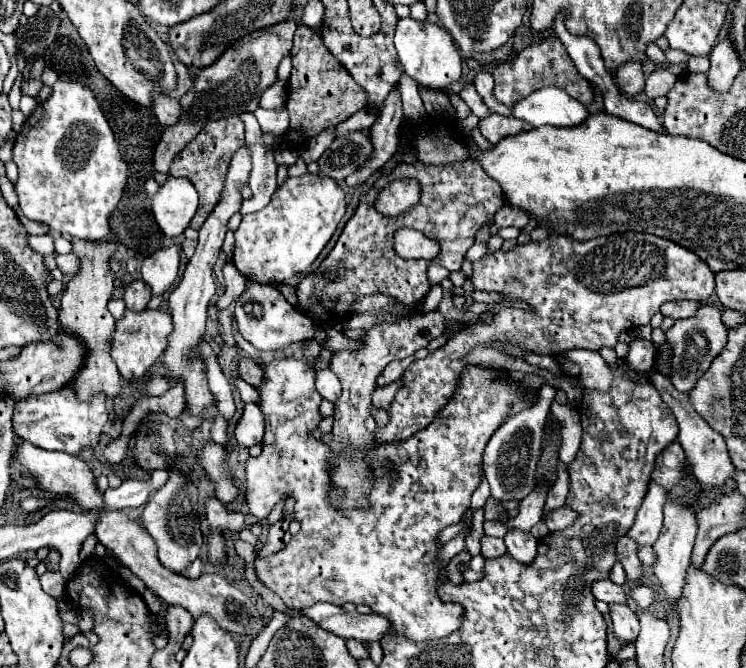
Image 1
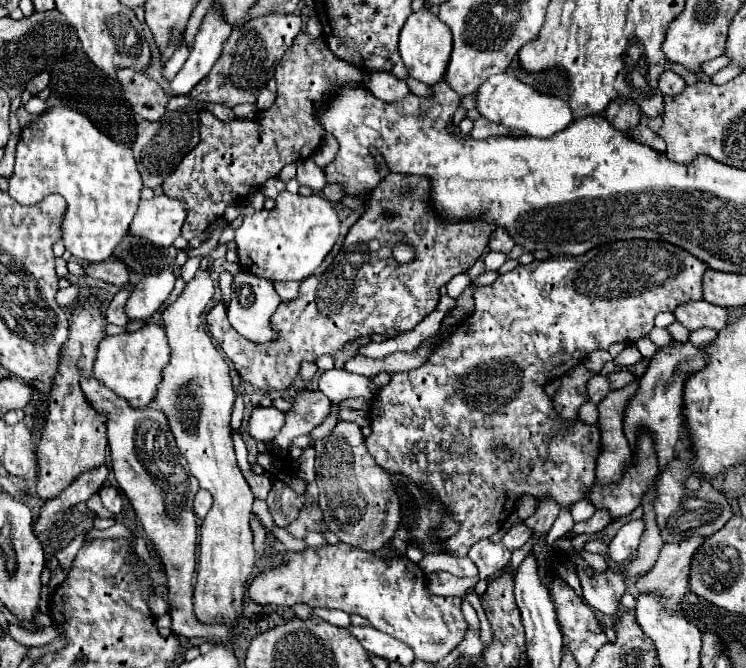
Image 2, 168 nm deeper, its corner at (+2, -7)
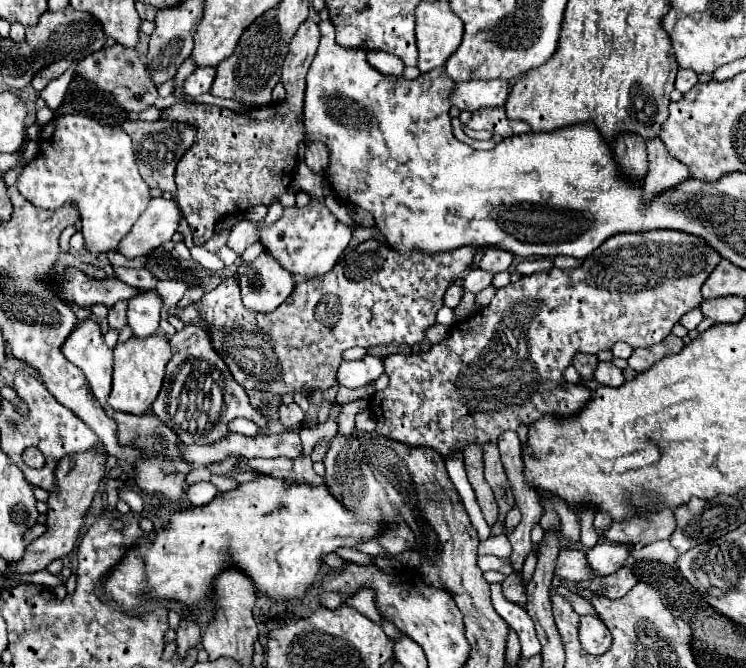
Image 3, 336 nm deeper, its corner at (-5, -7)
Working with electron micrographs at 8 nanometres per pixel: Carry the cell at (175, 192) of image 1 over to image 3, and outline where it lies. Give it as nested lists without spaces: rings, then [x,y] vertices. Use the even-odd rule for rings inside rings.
[[[153,198],[139,216],[133,230],[119,244],[119,252],[127,258],[145,256],[173,238],[179,228],[181,212],[173,200]]]

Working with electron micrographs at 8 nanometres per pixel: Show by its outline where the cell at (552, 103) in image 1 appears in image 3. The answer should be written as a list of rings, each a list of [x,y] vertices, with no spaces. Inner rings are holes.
[[[475,80],[475,82],[457,84],[451,94],[451,102],[459,110],[475,112],[487,106],[503,108],[507,102],[507,96],[509,96],[507,80]]]

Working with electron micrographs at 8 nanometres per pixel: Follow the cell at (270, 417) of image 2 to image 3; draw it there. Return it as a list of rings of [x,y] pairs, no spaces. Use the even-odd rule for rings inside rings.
[[[281,404],[279,406],[279,422],[285,428],[295,428],[297,424],[301,424],[305,418],[303,410],[297,404]]]

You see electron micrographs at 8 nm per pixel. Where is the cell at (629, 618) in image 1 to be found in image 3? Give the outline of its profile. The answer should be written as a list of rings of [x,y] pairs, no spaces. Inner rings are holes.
[[[561,548],[555,574],[559,574],[565,582],[585,582],[599,578],[597,574],[591,574],[591,568],[587,568],[587,554],[577,548]]]

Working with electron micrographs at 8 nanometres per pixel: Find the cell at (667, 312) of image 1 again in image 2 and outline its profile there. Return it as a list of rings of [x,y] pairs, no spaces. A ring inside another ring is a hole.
[[[706,300],[686,302],[684,306],[678,306],[674,314],[678,322],[684,324],[688,330],[698,330],[704,326],[722,330],[728,324],[728,310],[724,306],[716,306]]]

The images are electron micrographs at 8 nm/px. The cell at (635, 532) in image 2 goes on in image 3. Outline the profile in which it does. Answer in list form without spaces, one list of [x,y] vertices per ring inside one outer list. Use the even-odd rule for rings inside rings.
[[[597,544],[587,552],[587,562],[595,574],[613,574],[625,566],[629,558],[631,546],[629,544]]]

